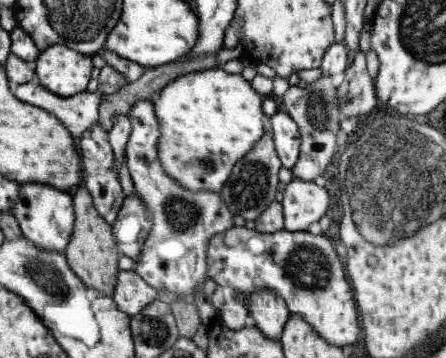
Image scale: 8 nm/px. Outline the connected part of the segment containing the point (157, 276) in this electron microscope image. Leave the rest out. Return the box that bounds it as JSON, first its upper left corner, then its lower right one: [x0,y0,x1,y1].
[124,100,233,297]

